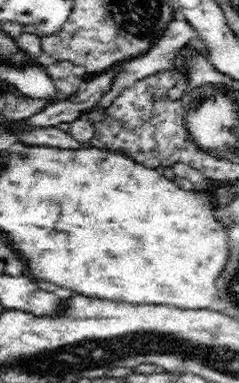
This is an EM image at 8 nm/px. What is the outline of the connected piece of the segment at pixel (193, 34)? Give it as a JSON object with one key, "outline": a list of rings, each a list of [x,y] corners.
{"outline":[[[176,16],[173,21],[170,21],[163,32],[163,35],[153,42],[151,49],[140,56],[136,56],[134,59],[126,60],[125,62],[117,65],[116,74],[112,79],[112,84],[110,85],[109,91],[99,99],[96,105],[91,108],[103,108],[107,109],[110,103],[117,97],[123,89],[131,85],[133,82],[139,81],[140,79],[146,78],[147,76],[156,74],[157,72],[162,72],[165,70],[176,69],[174,63],[176,62],[176,55],[178,51],[183,47],[187,46],[191,42],[195,42],[199,38],[195,28],[188,22],[188,20],[183,19],[181,16]]]}

